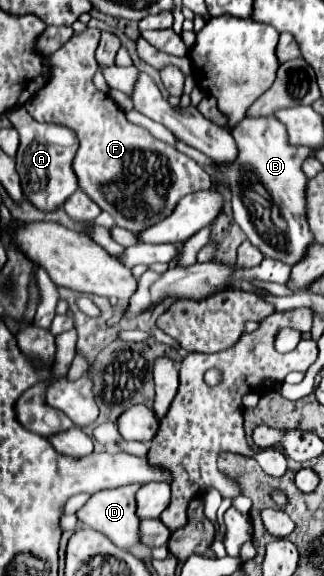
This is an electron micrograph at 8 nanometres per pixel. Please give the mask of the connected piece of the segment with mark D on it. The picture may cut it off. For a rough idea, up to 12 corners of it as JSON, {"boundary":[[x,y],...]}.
{"boundary":[[141,485],[93,493],[81,525],[117,547],[139,543],[135,493]]}

